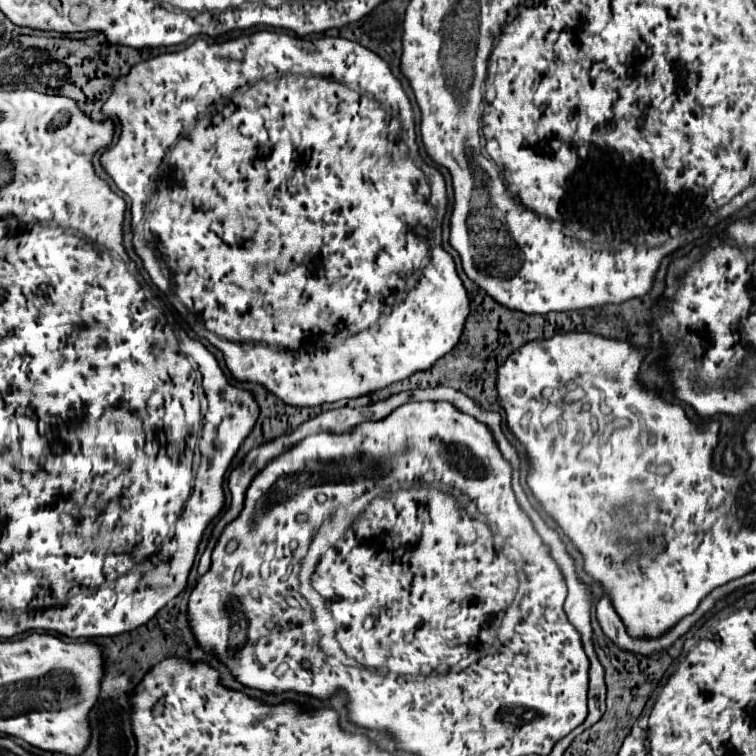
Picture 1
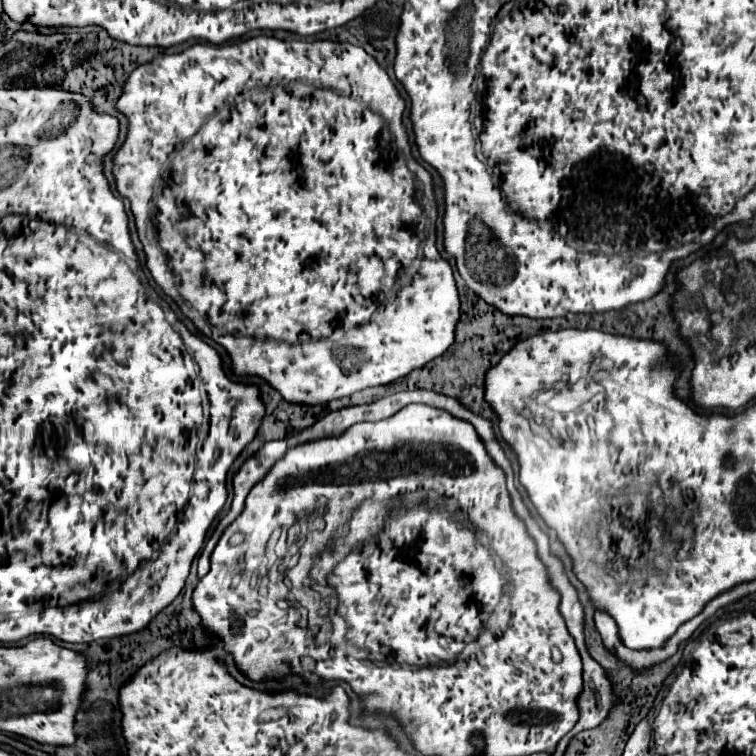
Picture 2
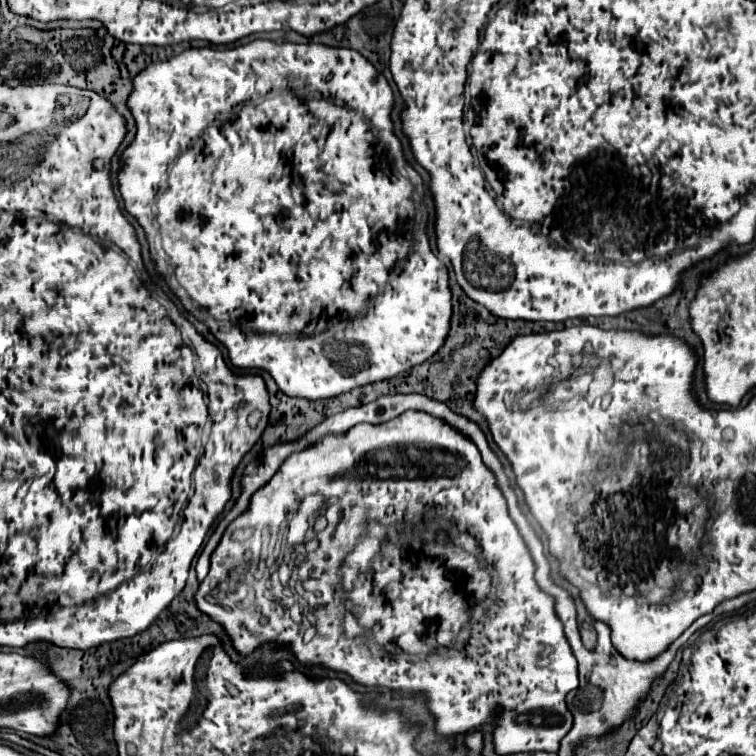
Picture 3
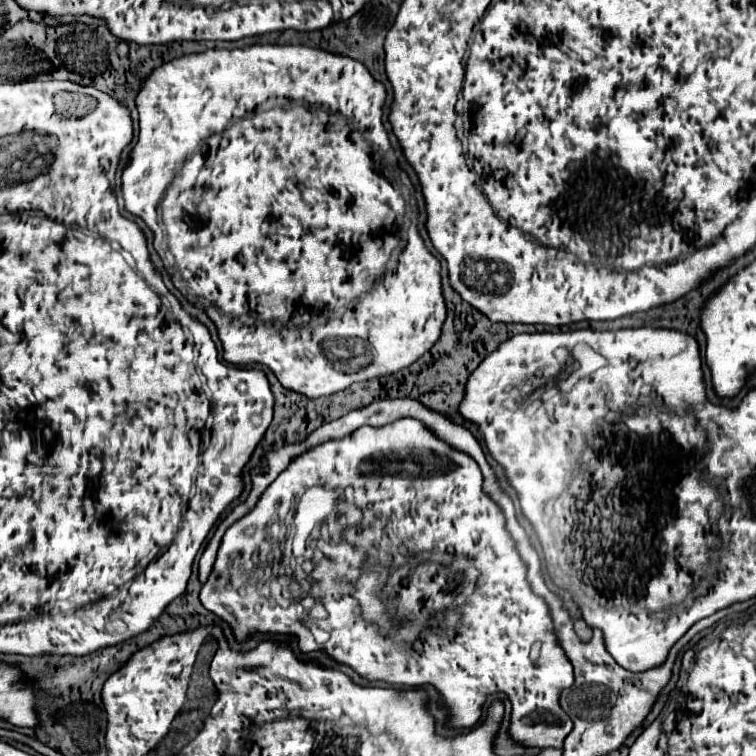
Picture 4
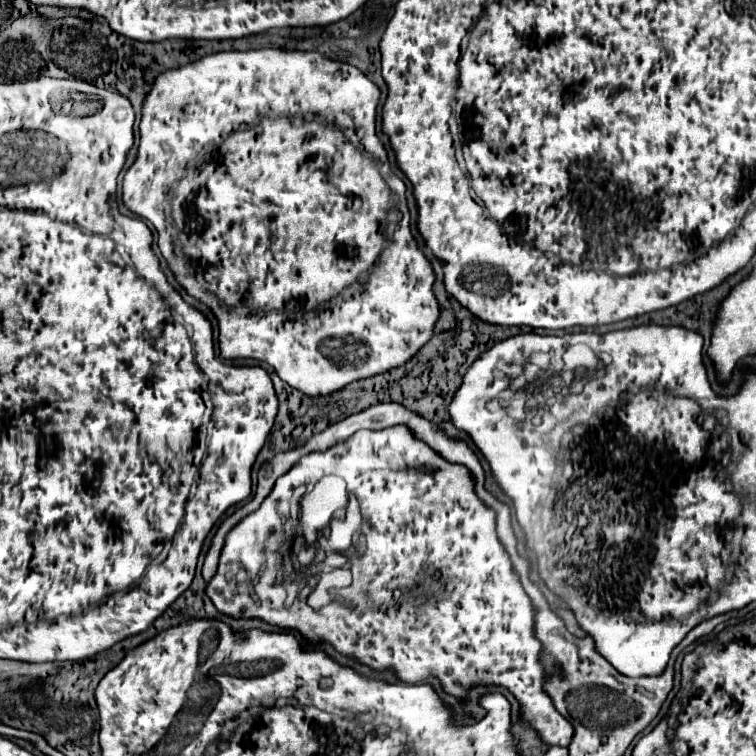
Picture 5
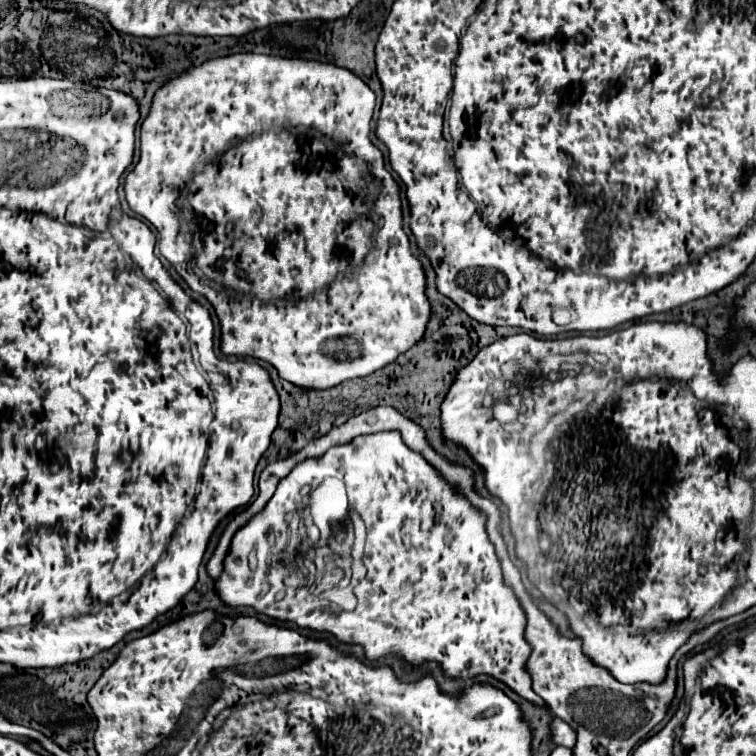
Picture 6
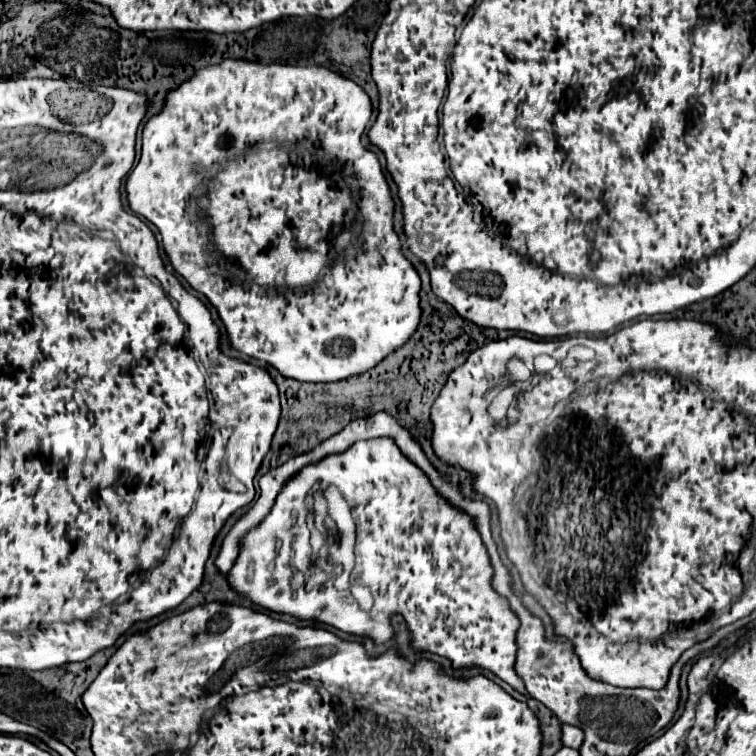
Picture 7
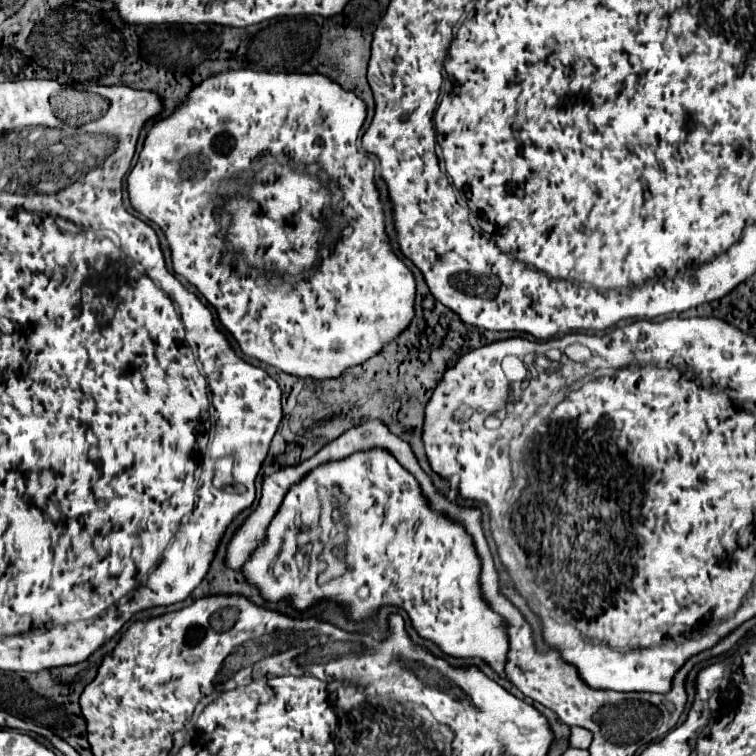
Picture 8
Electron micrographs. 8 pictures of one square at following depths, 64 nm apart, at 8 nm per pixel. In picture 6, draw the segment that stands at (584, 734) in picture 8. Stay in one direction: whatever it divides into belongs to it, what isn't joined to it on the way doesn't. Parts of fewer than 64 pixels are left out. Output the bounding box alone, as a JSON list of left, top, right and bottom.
[550,716,576,748]

